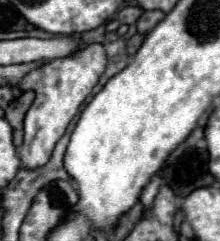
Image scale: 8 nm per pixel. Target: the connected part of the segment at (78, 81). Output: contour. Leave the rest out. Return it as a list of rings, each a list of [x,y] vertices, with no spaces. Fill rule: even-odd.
[[[90,43],[78,53],[64,57],[64,59],[54,59],[42,65],[40,69],[30,71],[24,77],[24,81],[20,83],[20,89],[36,91],[36,99],[24,119],[24,145],[20,147],[20,159],[22,159],[24,169],[40,169],[48,163],[54,151],[54,145],[64,135],[68,123],[78,113],[80,105],[92,93],[104,69],[106,69],[104,47],[100,43]]]

